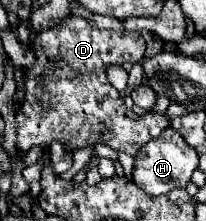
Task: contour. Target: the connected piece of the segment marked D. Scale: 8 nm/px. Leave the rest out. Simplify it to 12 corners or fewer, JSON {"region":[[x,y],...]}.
{"region":[[69,16],[31,42],[17,148],[107,144],[135,156],[171,120],[137,116],[109,64],[139,32]]}

